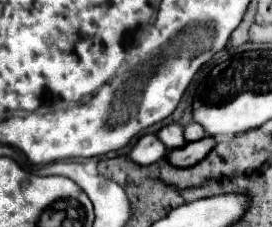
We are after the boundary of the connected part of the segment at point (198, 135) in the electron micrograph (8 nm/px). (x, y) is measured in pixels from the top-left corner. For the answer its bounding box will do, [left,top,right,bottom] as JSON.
[184,123,206,141]

